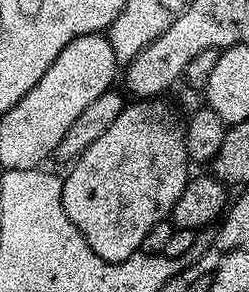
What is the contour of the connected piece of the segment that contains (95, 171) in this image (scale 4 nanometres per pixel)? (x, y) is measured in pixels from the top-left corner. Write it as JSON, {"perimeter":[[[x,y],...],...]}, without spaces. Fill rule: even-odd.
{"perimeter":[[[141,98],[136,102],[126,103],[125,108],[115,118],[115,122],[99,138],[87,146],[84,153],[76,159],[72,165],[73,168],[69,173],[64,173],[63,183],[61,185],[61,205],[67,214],[67,218],[71,218],[71,222],[79,230],[79,234],[83,234],[83,238],[87,242],[87,246],[91,246],[91,250],[95,250],[95,254],[99,254],[99,258],[103,258],[108,264],[118,264],[127,258],[131,258],[137,253],[143,242],[143,238],[147,238],[151,226],[155,226],[155,222],[163,222],[170,219],[173,215],[173,207],[175,202],[179,202],[179,194],[183,194],[183,190],[187,186],[187,182],[191,178],[191,161],[187,154],[187,146],[185,145],[185,129],[183,127],[182,117],[177,117],[177,112],[173,108],[168,108],[161,98]]]}

